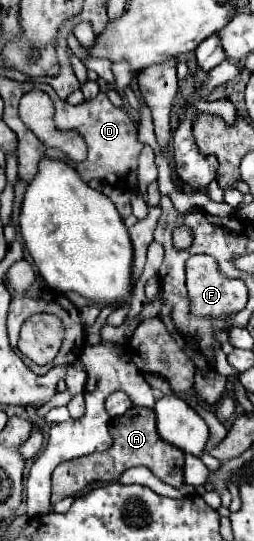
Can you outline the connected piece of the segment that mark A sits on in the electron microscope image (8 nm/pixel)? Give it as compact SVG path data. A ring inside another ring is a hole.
M133 406L127 414L123 414L121 418L115 418L111 422L111 436L113 436L113 446L109 450L105 450L101 454L95 452L89 456L81 456L81 458L63 462L55 468L53 494L51 494L53 504L63 500L65 496L75 496L91 482L115 482L127 468L133 468L133 466L147 466L159 480L163 480L169 486L179 488L183 484L185 454L179 448L175 448L159 438L157 428L155 428L153 410Z

